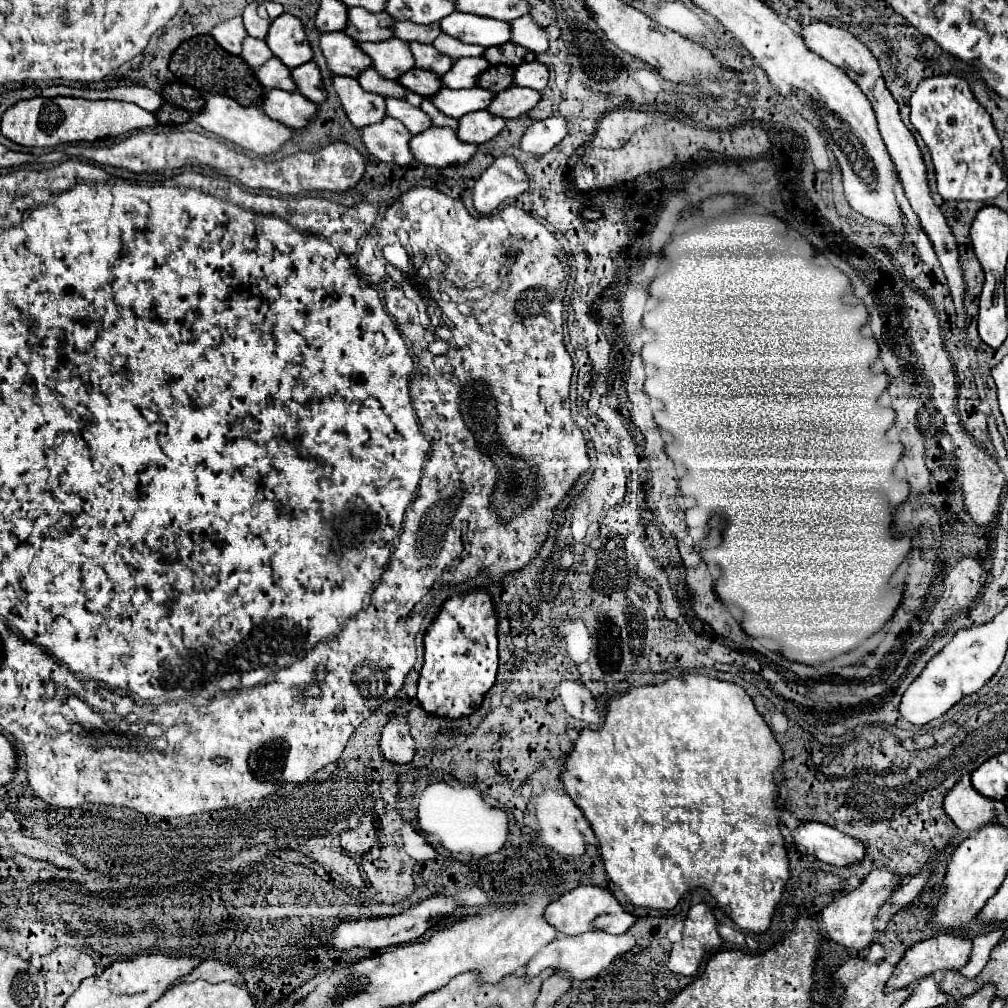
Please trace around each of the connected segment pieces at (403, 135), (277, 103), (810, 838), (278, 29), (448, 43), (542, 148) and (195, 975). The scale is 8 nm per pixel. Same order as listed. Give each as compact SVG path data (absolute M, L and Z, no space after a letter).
M386 116L378 124L362 128L362 140L368 152L382 162L410 164L414 160L408 146L410 138L412 134L408 132L408 128L400 120L390 116Z
M268 90L262 108L270 118L286 124L288 128L300 130L304 128L304 124L308 124L308 120L312 120L312 116L316 116L318 104L308 100L298 90Z
M804 822L800 828L792 830L792 836L798 852L812 854L816 860L832 866L858 864L866 854L866 848L860 844L860 840L826 824Z
M288 12L278 16L270 24L270 32L266 38L270 50L276 58L280 58L288 68L298 68L304 62L314 58L314 52L308 44L304 26L300 20Z
M440 34L436 40L434 40L434 48L442 54L448 54L452 60L458 60L458 58L464 58L464 56L482 56L484 54L484 48L482 46L472 46L472 44L464 44L452 36L446 36L446 34Z
M550 116L546 120L540 120L532 124L526 134L522 136L520 148L528 154L546 154L550 152L564 136L568 134L566 118L562 116Z
M204 960L200 962L188 976L180 978L180 982L194 982L194 980L206 980L212 984L220 982L238 982L240 980L240 970L216 960Z

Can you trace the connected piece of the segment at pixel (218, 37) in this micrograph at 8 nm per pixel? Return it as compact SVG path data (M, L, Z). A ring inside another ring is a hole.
M238 16L238 18L230 18L230 20L226 20L226 22L218 24L218 26L214 26L210 34L214 36L214 40L216 40L224 50L228 50L228 52L232 52L232 54L240 54L240 52L242 52L242 42L244 42L244 38L248 36L248 32L246 32L246 28L244 28L240 16Z

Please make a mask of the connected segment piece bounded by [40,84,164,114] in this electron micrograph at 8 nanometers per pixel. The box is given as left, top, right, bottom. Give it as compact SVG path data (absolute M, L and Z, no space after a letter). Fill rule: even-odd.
M50 86L40 90L42 96L74 96L74 98L86 98L86 100L122 100L122 102L134 102L140 108L148 112L156 112L162 106L162 96L154 90L148 90L144 86L122 86L112 90L90 90L90 88L68 88L68 86Z

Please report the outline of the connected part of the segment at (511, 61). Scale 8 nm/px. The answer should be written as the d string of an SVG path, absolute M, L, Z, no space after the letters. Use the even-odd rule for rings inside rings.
M502 44L502 46L492 46L486 50L484 58L490 64L506 64L506 66L518 66L522 62L528 62L532 54L526 48L520 48L518 44Z

